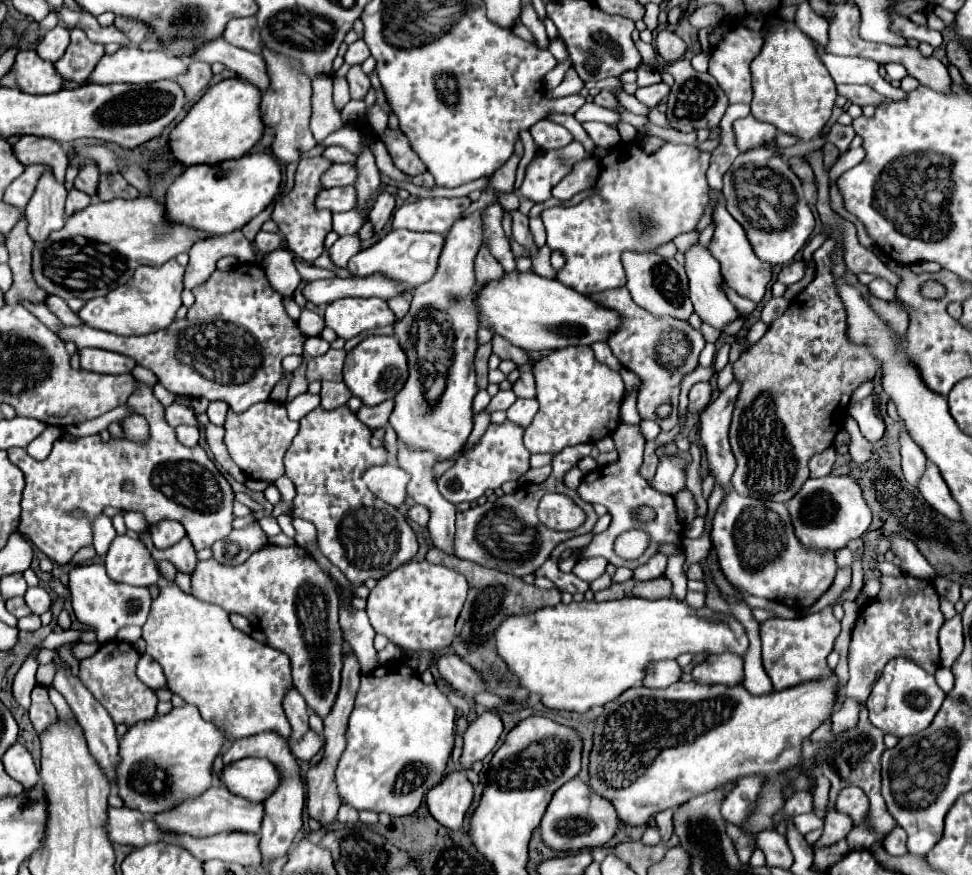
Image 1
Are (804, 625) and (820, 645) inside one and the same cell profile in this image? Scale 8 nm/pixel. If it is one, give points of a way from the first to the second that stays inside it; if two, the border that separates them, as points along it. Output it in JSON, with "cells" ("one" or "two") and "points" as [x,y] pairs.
{"cells":"one","points":[[820,641]]}

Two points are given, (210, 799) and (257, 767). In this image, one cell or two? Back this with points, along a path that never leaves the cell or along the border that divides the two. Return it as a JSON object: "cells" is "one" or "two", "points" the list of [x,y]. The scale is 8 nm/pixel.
{"cells":"two","points":[[217,783],[223,785],[235,796],[243,797],[251,802],[265,803]]}

